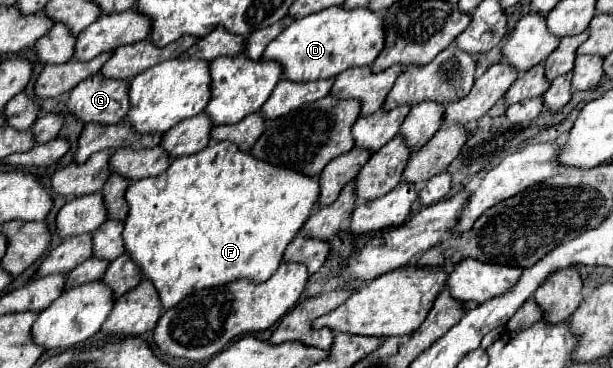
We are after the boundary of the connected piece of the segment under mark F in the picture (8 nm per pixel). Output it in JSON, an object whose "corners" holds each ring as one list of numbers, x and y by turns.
{"corners":[[221,141,221,143,213,143,209,147,205,147,199,153,193,155,183,155,179,159,175,159,167,171,163,171,157,177,147,177,141,181,133,181,127,189,127,203,131,205,129,215,125,219,125,229,123,229,123,241,125,241,125,249,131,255,131,259,141,267,145,279,153,281,153,285,159,291,159,299,163,303,165,309,177,305,181,299,185,299,187,295,191,295,193,291,201,291,207,287,215,287,215,285,223,285,235,279,253,279,255,283,263,283,267,281,279,267,285,247,289,245,289,241,293,241,293,237,301,231,303,223,307,221,307,217,311,215,313,207,317,205,319,199,319,179,317,177,309,177,309,175,301,175,299,171,289,171,285,167,273,167,271,163,261,163,261,159,253,157,249,151,241,151,235,143,229,141]]}

